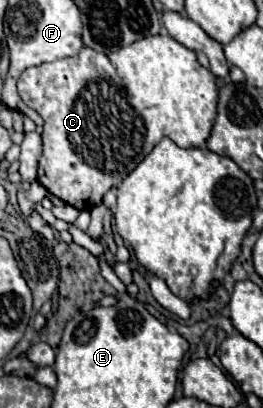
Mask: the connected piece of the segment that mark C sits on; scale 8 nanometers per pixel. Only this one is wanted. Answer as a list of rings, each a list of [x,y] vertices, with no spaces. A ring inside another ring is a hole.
[[[169,35],[139,39],[109,57],[83,47],[75,57],[25,69],[17,81],[17,91],[23,103],[45,119],[39,183],[61,201],[79,209],[99,205],[103,195],[123,181],[123,177],[127,177],[127,173],[131,173],[131,169],[135,169],[135,165],[143,161],[163,137],[169,137],[179,147],[205,147],[217,117],[219,99],[215,75],[201,67],[191,49]]]

